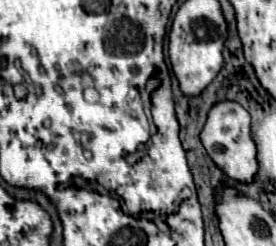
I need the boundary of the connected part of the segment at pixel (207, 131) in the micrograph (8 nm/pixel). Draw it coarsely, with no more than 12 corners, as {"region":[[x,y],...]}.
{"region":[[236,102],[212,106],[200,132],[228,178],[256,176],[250,114]]}

